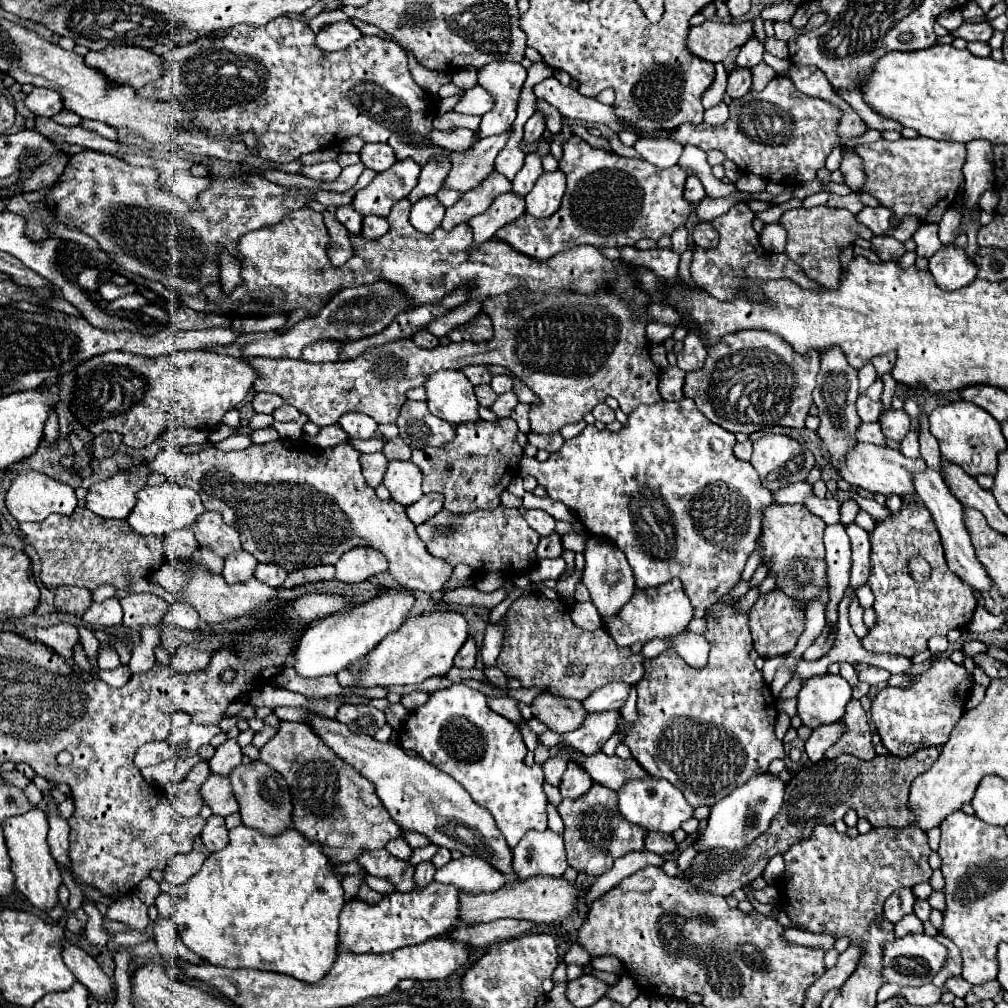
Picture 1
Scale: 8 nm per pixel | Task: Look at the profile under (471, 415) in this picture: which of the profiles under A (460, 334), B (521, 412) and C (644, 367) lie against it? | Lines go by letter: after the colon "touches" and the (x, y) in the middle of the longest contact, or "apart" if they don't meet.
A: apart
B: apart
C: touches (440, 370)

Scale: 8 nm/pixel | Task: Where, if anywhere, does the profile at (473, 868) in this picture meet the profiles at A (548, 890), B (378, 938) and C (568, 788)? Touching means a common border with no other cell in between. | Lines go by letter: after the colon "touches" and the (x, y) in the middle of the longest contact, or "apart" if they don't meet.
A: touches (484, 891)
B: touches (446, 884)
C: apart

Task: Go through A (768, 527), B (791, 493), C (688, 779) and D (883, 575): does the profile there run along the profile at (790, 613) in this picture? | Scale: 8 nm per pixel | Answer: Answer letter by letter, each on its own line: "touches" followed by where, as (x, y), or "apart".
A: touches (790, 599)
B: apart
C: touches (749, 630)
D: apart

